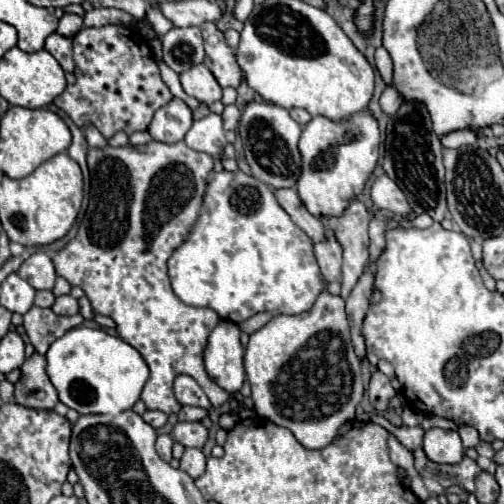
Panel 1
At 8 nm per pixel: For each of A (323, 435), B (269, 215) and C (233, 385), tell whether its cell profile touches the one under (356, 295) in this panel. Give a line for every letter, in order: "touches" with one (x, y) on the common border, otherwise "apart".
A: touches (349, 334)
B: apart
C: apart

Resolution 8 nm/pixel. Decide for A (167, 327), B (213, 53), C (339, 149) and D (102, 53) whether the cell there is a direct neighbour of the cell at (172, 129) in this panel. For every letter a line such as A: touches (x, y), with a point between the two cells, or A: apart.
A: touches (167, 142)
B: apart
C: apart
D: touches (157, 110)

